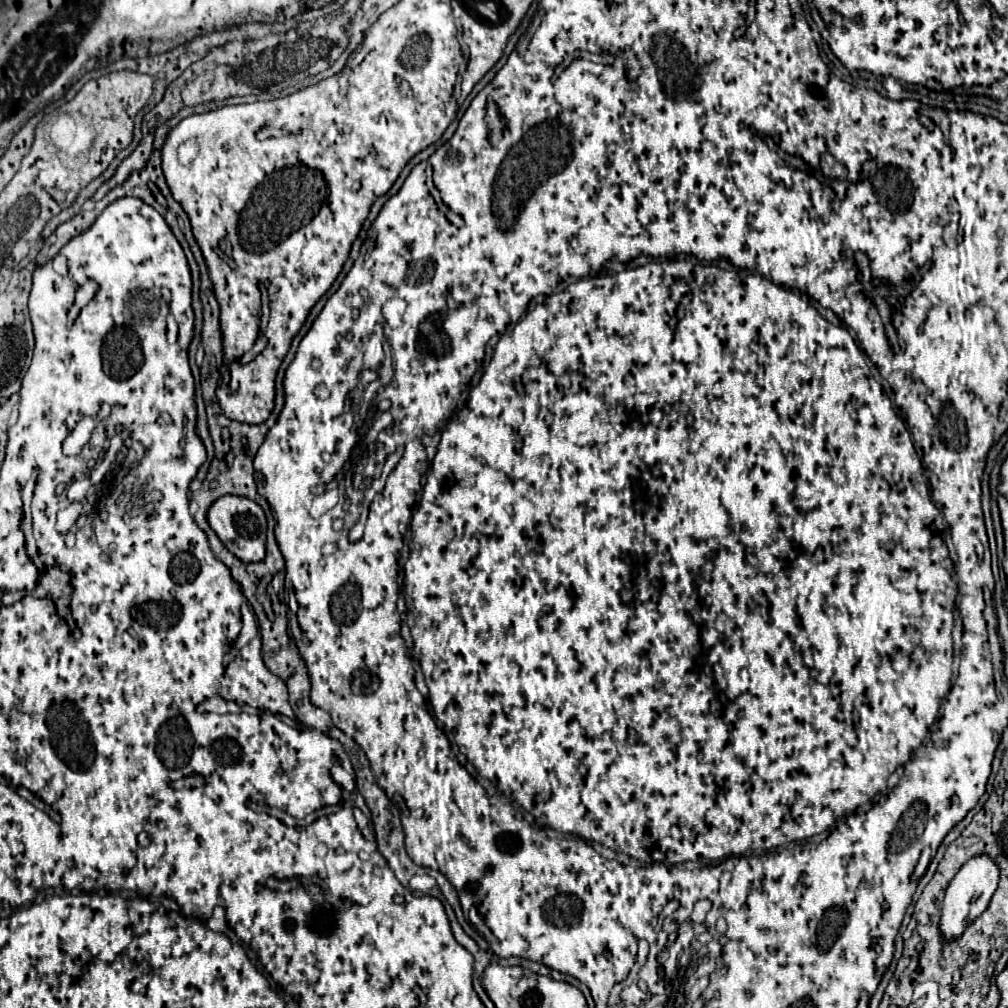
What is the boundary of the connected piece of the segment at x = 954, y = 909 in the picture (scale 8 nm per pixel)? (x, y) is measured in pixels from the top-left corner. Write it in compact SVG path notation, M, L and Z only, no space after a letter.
M973 856L969 858L961 870L955 874L955 878L951 880L947 892L945 892L945 900L943 900L943 914L941 914L941 934L945 938L959 938L963 934L963 930L967 928L969 922L973 922L987 906L989 900L997 888L999 882L999 868L997 864L993 864L991 856Z

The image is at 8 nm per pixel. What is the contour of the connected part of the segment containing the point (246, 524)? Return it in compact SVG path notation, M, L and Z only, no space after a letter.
M221 496L207 510L207 522L219 540L233 552L241 562L259 562L265 558L265 532L267 522L259 504L241 496Z

